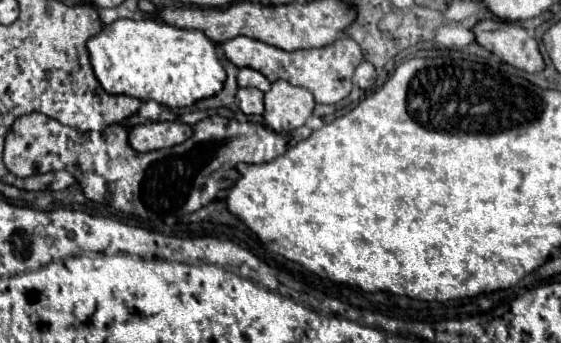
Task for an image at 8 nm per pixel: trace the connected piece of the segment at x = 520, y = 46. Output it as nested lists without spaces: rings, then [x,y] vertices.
[[[486,19],[476,23],[472,27],[472,33],[478,45],[498,55],[502,61],[516,69],[528,73],[544,69],[544,59],[538,51],[536,39],[530,37],[520,25],[500,19]]]

